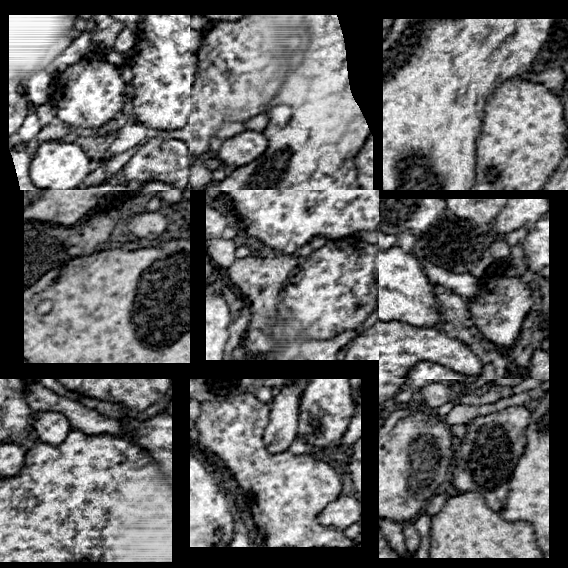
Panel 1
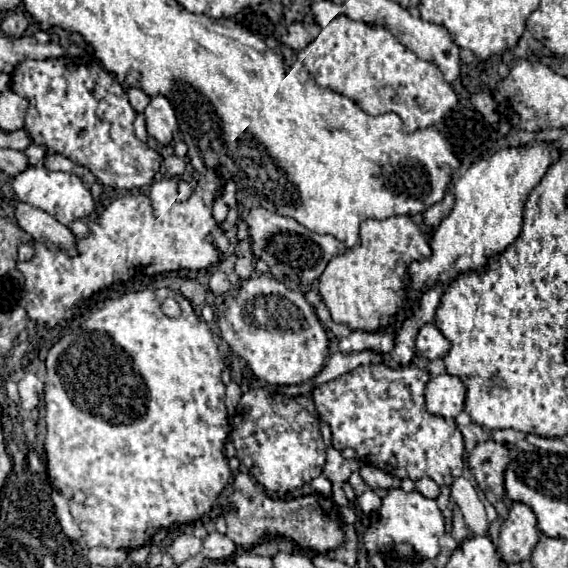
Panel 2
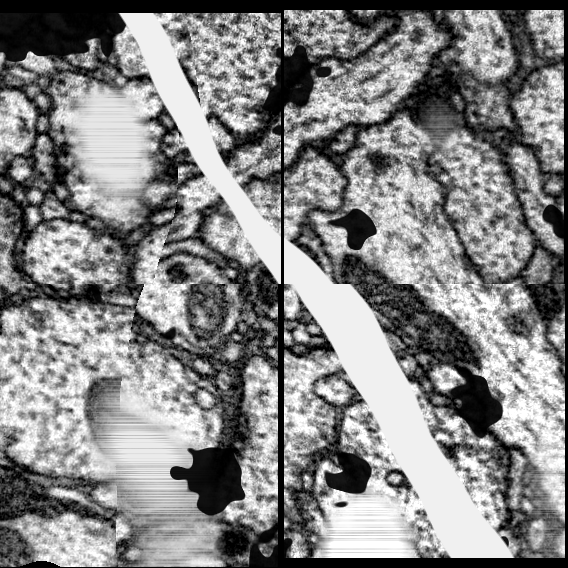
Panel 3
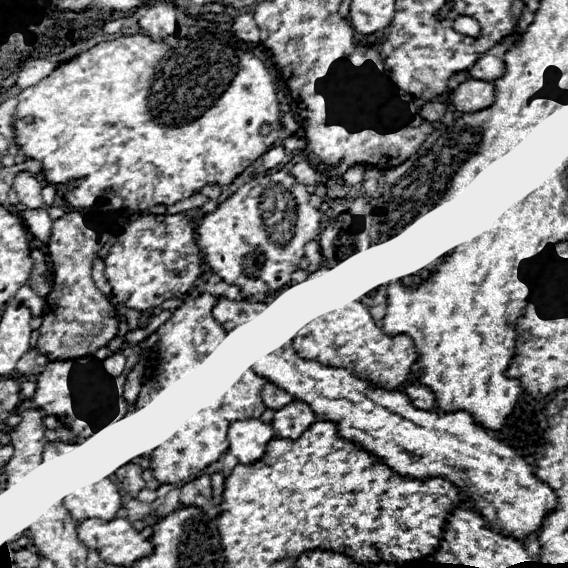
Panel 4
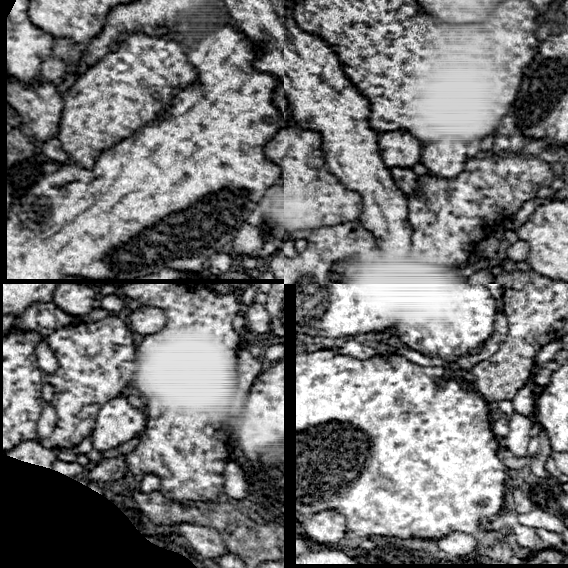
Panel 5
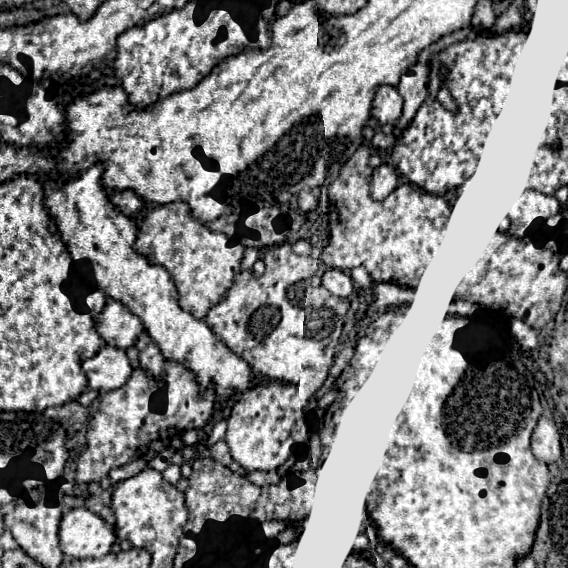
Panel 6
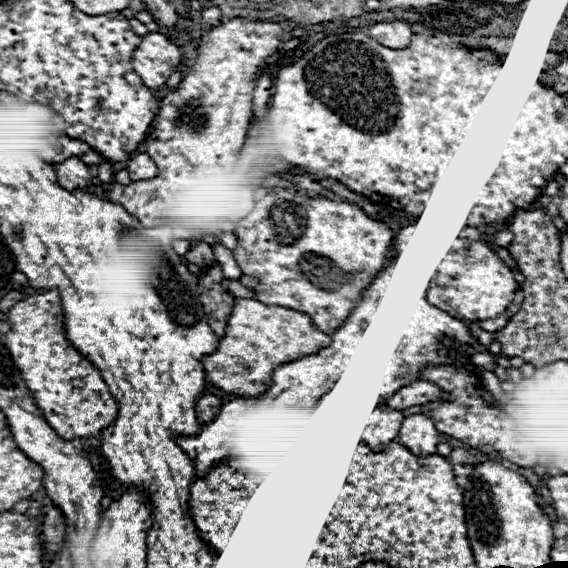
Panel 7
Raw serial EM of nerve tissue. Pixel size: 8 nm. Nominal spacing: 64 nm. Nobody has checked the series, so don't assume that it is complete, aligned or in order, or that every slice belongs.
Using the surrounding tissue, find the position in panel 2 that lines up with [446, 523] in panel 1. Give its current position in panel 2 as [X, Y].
[345, 305]

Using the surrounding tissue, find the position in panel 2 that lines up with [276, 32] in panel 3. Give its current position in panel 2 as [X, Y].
[540, 292]

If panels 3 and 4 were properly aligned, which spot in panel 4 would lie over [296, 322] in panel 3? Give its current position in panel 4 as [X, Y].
[367, 187]

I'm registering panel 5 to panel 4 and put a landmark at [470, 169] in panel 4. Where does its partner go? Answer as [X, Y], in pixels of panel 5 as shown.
[119, 231]

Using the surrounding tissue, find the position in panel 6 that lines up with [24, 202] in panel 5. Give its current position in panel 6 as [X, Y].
[325, 24]

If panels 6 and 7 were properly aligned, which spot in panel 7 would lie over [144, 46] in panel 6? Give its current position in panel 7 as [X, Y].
[62, 412]

